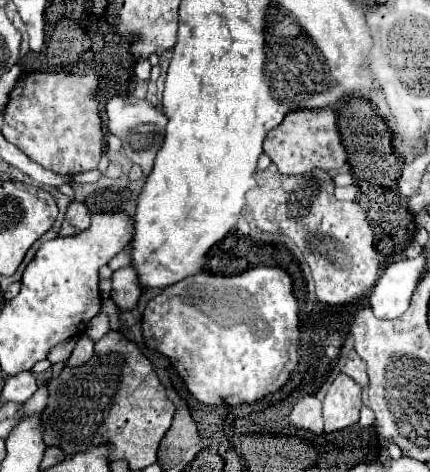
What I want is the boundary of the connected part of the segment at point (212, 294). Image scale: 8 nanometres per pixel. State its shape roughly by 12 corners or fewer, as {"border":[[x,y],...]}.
{"border":[[281,267],[199,273],[142,316],[203,405],[255,403],[298,365]]}

